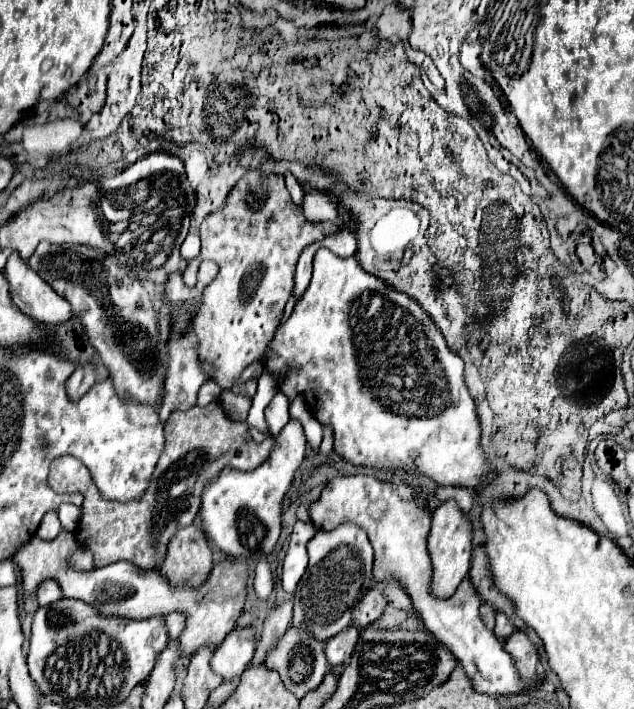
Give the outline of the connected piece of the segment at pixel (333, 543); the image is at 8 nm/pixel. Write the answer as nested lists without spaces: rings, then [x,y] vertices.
[[[344,521],[340,523],[334,531],[318,531],[310,541],[308,541],[308,555],[310,563],[306,567],[306,573],[302,575],[296,593],[294,593],[294,627],[306,627],[312,635],[318,635],[318,639],[328,641],[342,629],[346,629],[352,623],[352,613],[356,605],[362,601],[368,589],[374,587],[374,577],[372,577],[372,545],[368,541],[368,535],[362,527]]]

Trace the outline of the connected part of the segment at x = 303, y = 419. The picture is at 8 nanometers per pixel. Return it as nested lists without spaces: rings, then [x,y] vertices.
[[[304,411],[300,415],[300,423],[304,427],[304,435],[306,435],[308,443],[312,445],[312,449],[318,449],[318,445],[322,441],[322,425],[308,411]]]

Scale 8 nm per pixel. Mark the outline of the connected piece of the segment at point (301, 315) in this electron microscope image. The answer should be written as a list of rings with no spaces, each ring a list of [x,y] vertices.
[[[320,249],[314,257],[314,273],[312,273],[312,281],[308,285],[308,289],[304,291],[302,299],[296,303],[292,315],[286,319],[286,323],[282,323],[276,329],[274,339],[270,341],[270,349],[272,349],[272,357],[270,357],[270,371],[278,375],[278,389],[292,399],[294,395],[302,395],[302,399],[306,401],[306,405],[310,405],[310,413],[322,423],[322,425],[332,425],[334,431],[334,449],[338,455],[342,455],[344,459],[348,459],[352,465],[368,465],[368,467],[392,467],[392,469],[410,469],[410,471],[420,471],[424,475],[428,475],[430,479],[434,479],[438,485],[452,485],[452,487],[466,487],[476,491],[482,491],[486,487],[486,483],[490,483],[492,475],[494,475],[494,467],[490,463],[490,459],[486,457],[480,439],[482,439],[482,429],[480,429],[480,419],[476,415],[476,405],[474,399],[470,397],[464,377],[462,377],[462,369],[464,363],[458,355],[454,355],[442,333],[438,331],[438,327],[434,325],[434,321],[430,319],[430,315],[426,315],[426,311],[408,295],[394,291],[390,285],[386,285],[382,279],[366,273],[356,257],[348,257],[348,259],[338,259],[336,255],[332,255],[328,249]]]

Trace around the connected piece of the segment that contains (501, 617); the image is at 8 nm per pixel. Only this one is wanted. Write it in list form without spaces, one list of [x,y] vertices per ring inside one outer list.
[[[498,613],[498,615],[496,615],[496,627],[494,627],[494,633],[496,633],[498,637],[508,637],[514,629],[516,629],[516,627],[512,625],[512,621],[510,621],[504,613]]]

